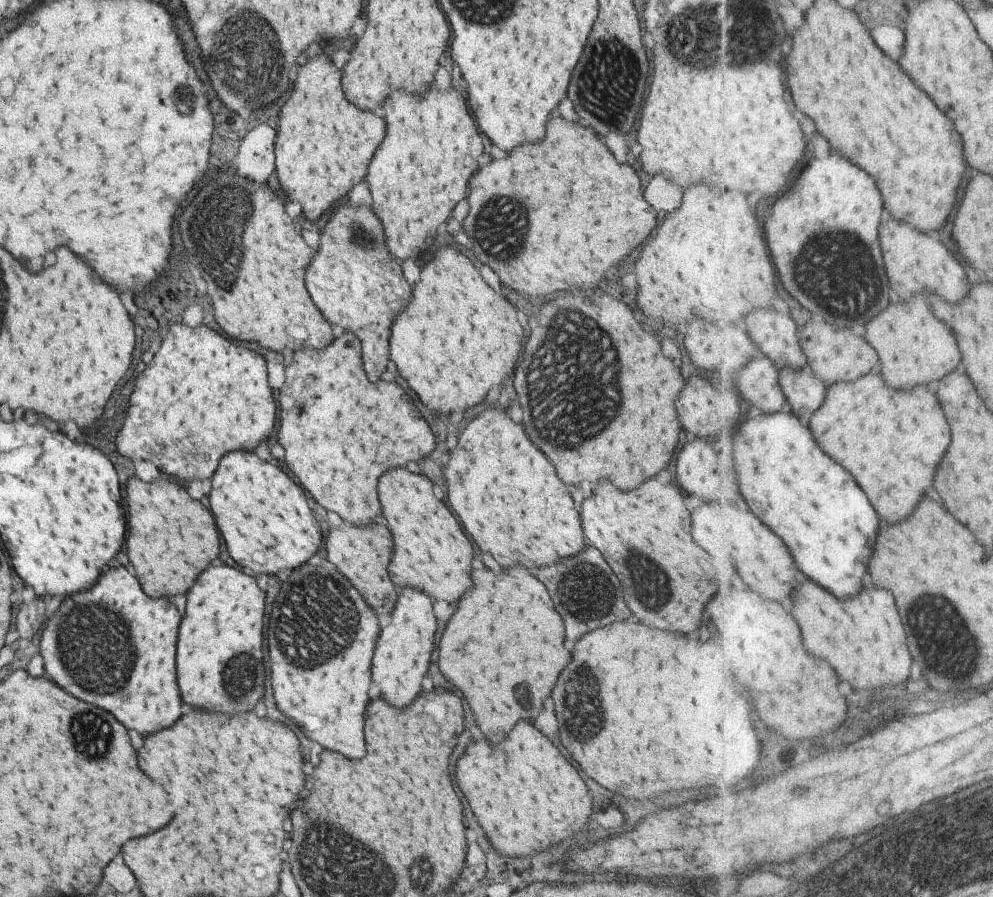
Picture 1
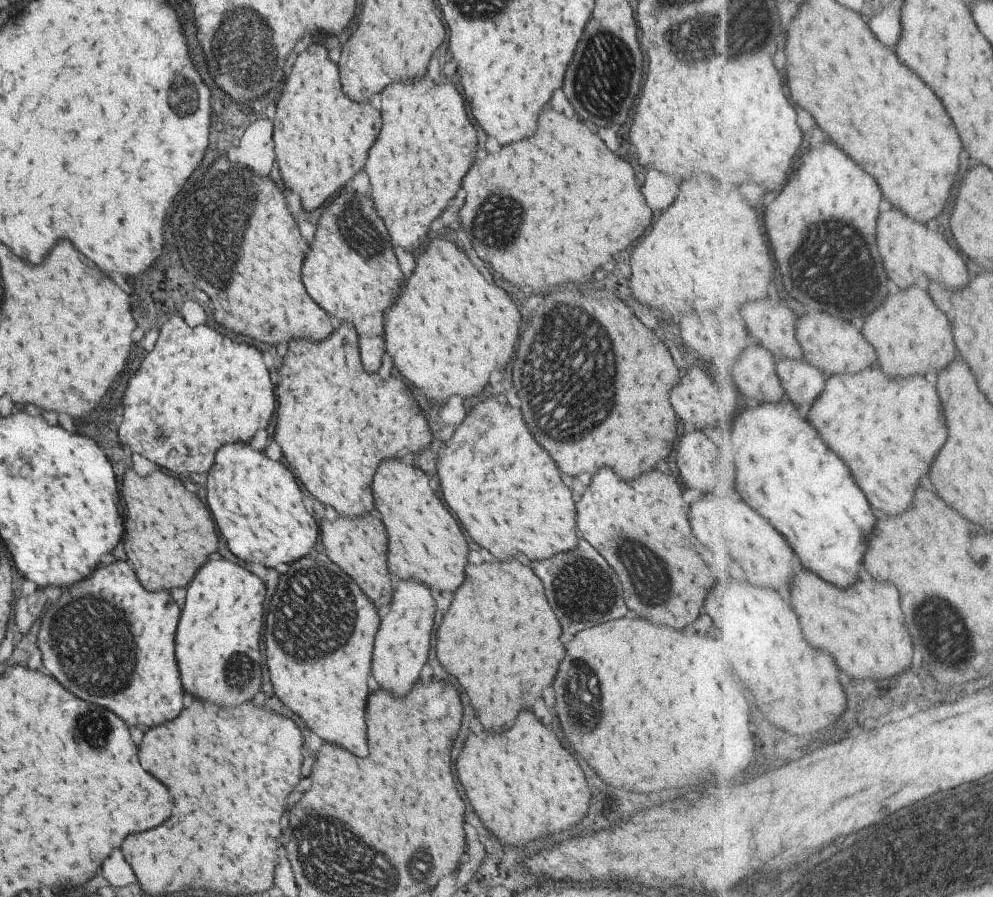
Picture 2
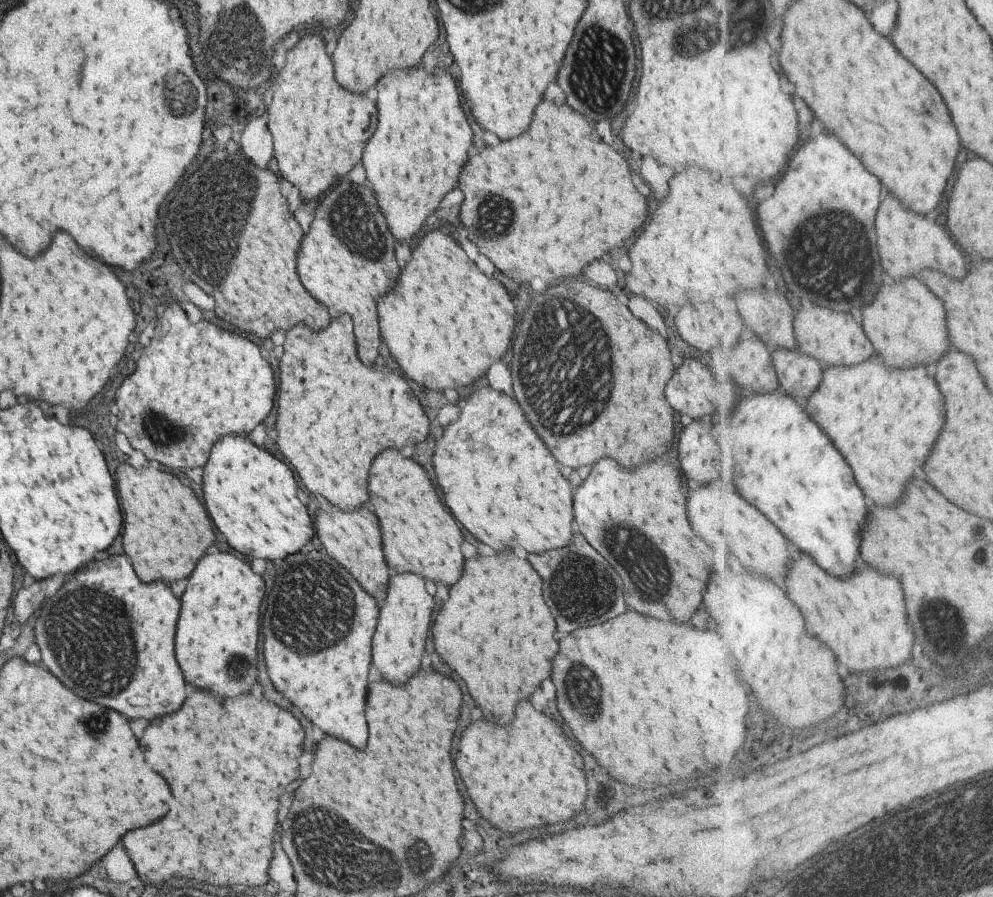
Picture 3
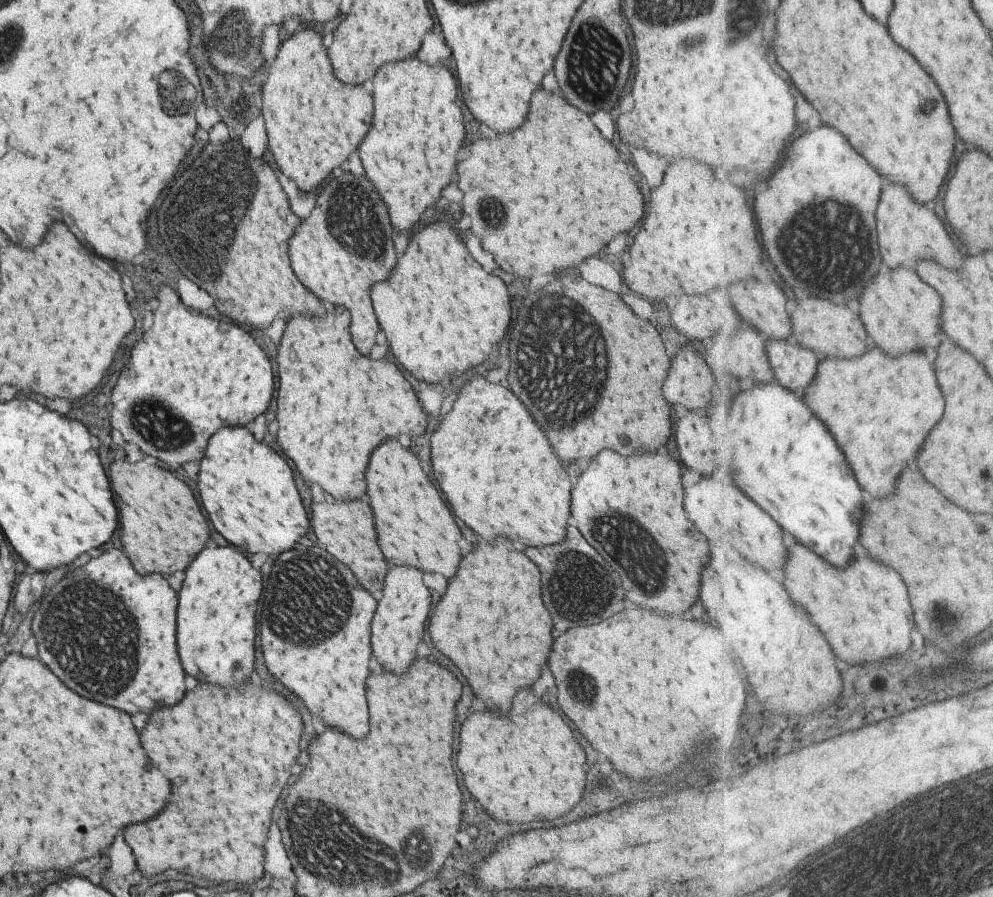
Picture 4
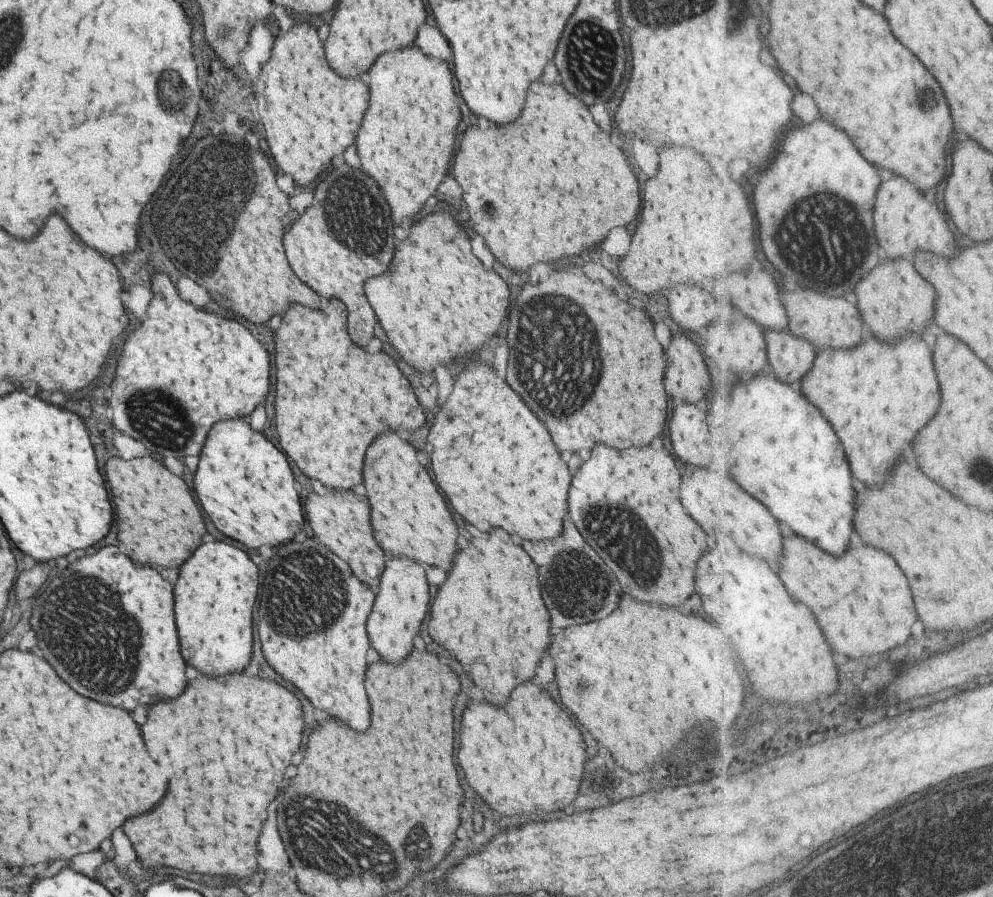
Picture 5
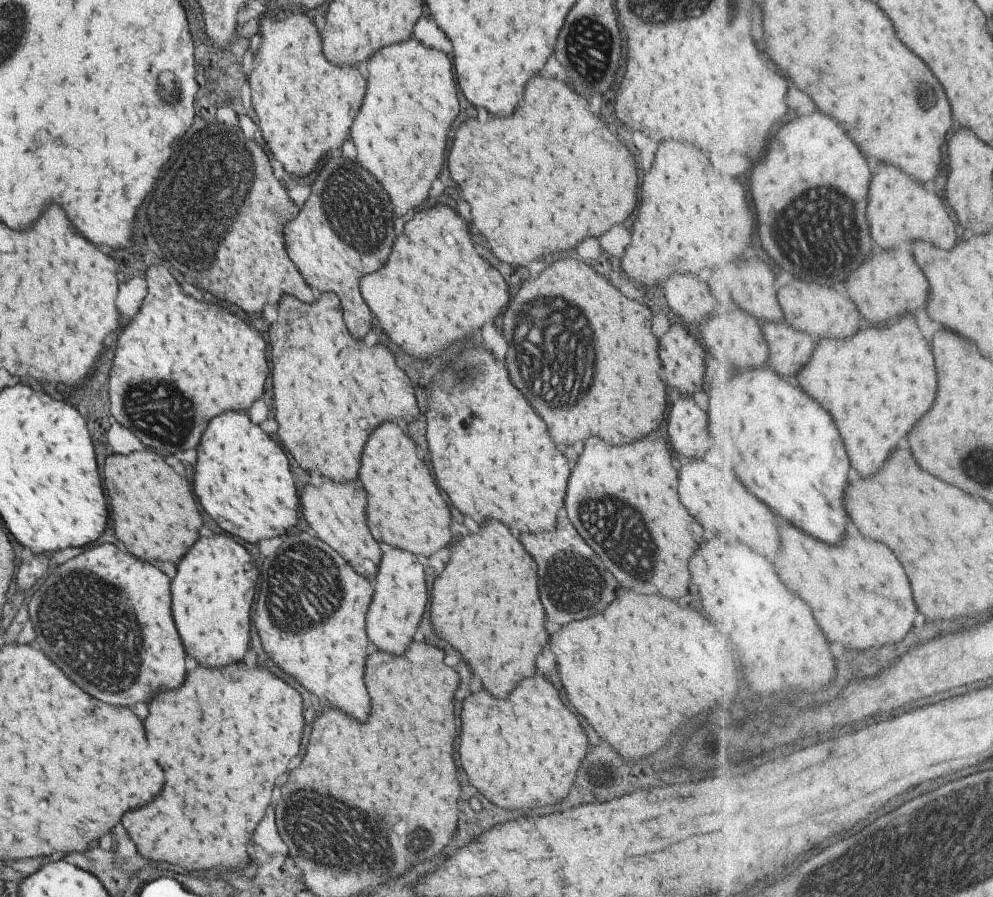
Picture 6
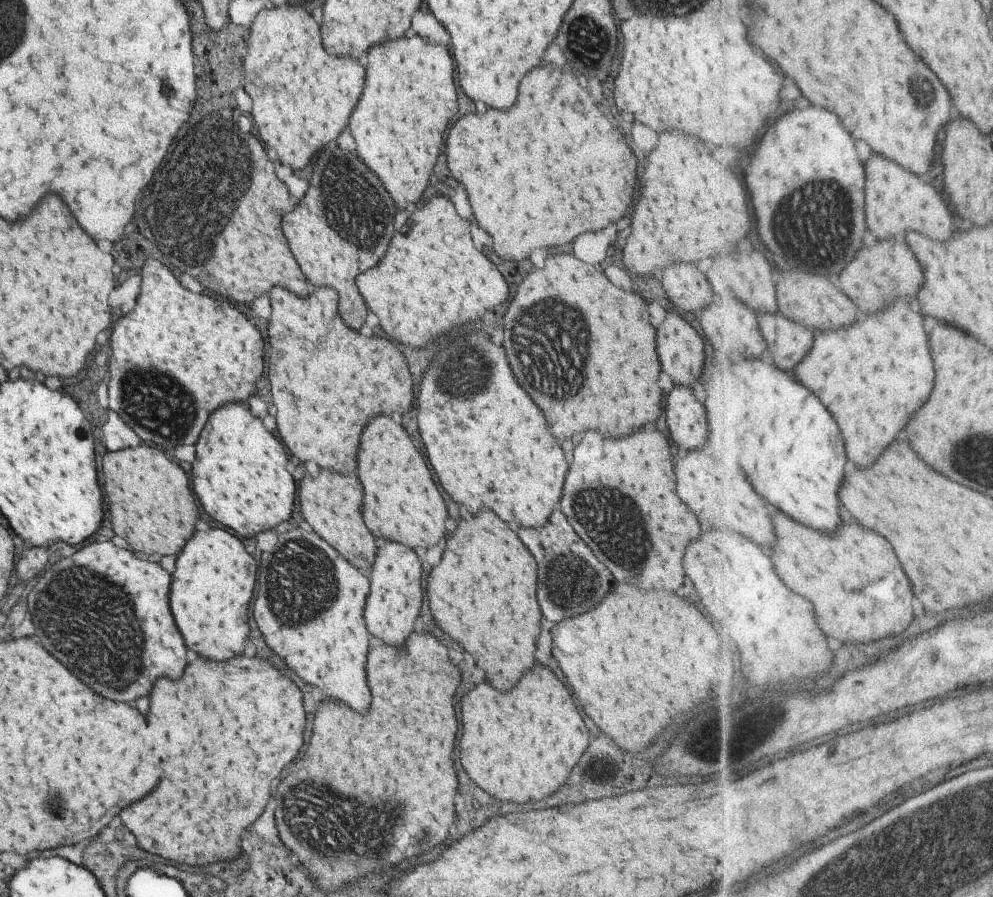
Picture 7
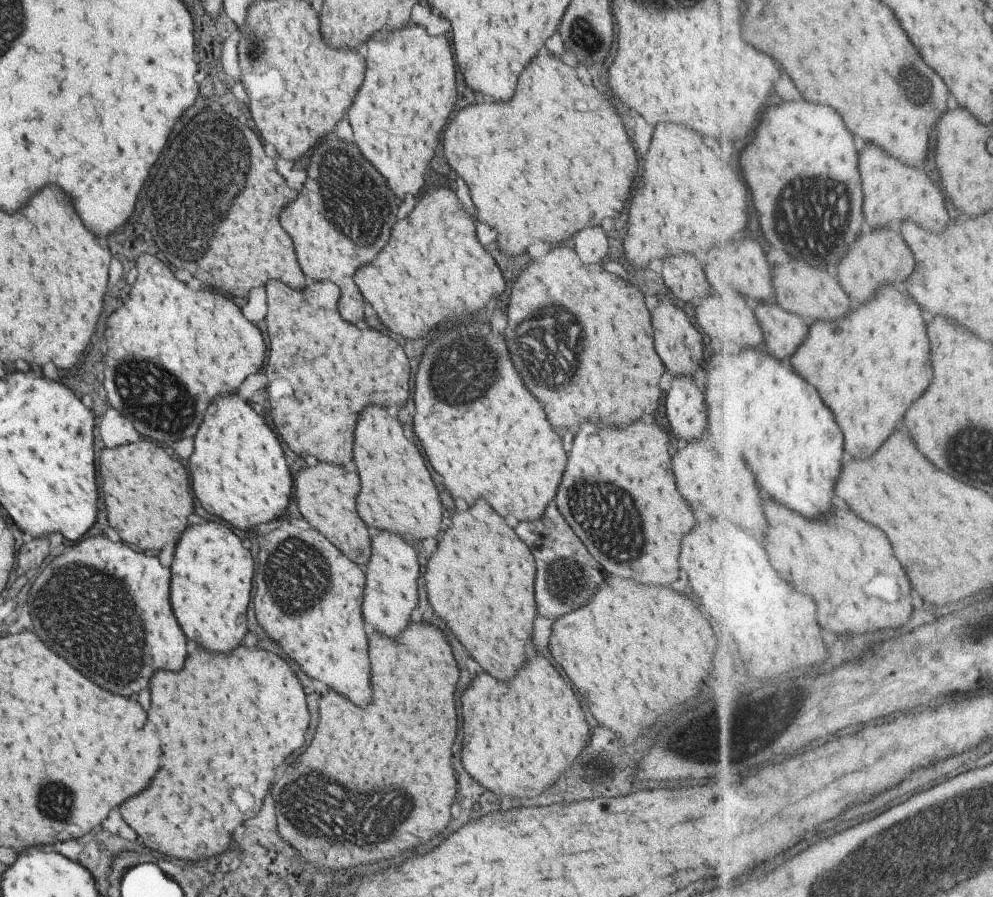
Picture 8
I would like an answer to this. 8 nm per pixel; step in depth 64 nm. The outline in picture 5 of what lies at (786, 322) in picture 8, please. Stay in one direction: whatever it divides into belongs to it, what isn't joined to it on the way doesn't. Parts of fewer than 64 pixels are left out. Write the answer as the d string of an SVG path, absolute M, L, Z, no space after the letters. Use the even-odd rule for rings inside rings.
M789 330L765 332L772 373L785 384L800 387L815 364L816 348Z

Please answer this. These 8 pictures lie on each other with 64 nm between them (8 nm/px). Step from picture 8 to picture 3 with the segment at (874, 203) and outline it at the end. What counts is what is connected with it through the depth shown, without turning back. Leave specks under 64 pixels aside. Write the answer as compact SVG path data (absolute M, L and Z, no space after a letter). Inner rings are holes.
M887 193L879 204L875 216L875 232L881 266L887 279L894 283L909 280L911 273L919 276L924 270L939 270L947 276L951 274L951 278L965 276L967 272L967 262L963 262L965 254L951 240L951 236L947 236L947 232L927 216L907 210L905 202L901 202L895 194Z

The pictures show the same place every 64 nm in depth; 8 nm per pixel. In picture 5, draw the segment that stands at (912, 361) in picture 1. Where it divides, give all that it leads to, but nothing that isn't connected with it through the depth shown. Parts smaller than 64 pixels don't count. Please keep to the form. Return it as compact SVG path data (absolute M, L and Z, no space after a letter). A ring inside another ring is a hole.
M905 257L885 261L871 270L861 282L857 282L855 290L856 306L859 319L862 319L875 336L883 340L893 340L907 330L923 332L925 324L933 320L933 306L937 300L937 290L927 282L914 265Z

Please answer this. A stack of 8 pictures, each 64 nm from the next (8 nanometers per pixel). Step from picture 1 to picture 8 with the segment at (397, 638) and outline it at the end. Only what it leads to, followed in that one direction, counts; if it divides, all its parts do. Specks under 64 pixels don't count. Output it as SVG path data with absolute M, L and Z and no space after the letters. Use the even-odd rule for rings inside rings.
M373 530L371 534L371 556L365 566L365 588L361 614L377 632L385 636L397 636L407 626L409 614L417 604L417 556L409 544L397 534L385 530Z

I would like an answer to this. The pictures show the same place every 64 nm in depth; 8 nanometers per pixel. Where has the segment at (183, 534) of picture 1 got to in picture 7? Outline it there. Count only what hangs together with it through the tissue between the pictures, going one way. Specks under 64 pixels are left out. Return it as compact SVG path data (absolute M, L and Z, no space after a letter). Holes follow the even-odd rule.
M151 446L125 448L105 452L101 462L101 490L107 498L107 510L113 532L127 542L129 548L141 554L177 554L183 540L191 536L197 518L189 482L183 470L165 458L163 452Z

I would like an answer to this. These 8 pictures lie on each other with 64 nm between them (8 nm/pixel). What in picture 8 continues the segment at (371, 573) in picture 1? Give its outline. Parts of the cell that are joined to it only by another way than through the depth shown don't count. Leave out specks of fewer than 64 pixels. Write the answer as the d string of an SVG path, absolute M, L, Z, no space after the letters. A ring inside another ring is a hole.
M317 462L311 468L303 468L292 480L297 510L311 524L313 530L323 534L335 548L339 548L353 564L365 564L369 560L369 536L365 524L355 512L355 492L359 488L355 472L347 472L341 466Z

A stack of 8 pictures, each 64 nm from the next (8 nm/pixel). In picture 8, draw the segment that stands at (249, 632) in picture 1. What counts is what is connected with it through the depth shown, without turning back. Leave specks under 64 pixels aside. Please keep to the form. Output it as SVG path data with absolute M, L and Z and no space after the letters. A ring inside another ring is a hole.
M219 522L187 526L175 544L170 576L169 602L183 634L213 652L235 648L247 630L245 612L253 576L249 550L241 546L237 534Z

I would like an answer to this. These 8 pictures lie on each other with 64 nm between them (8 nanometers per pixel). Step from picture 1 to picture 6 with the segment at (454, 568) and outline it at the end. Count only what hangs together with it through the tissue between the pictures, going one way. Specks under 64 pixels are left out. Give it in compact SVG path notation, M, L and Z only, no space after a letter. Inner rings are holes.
M379 424L363 444L361 450L359 480L367 494L367 528L375 542L383 542L393 548L403 548L417 556L429 556L431 552L449 544L449 510L439 494L437 486L425 464L417 458L411 438L407 438L395 424Z

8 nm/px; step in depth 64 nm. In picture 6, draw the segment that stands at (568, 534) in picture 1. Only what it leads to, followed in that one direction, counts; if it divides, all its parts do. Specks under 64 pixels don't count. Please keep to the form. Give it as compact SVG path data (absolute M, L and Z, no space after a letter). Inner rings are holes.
M467 350L469 354L455 354L445 368L441 368L441 372L433 378L431 386L428 387L427 412L424 413L425 418L425 442L427 442L427 450L429 450L429 462L433 468L433 476L439 484L439 488L449 496L451 504L461 512L471 516L475 522L483 522L483 518L495 518L501 524L505 524L509 530L515 532L545 532L551 530L555 524L555 512L563 506L563 492L565 492L565 484L567 484L567 476L569 476L569 466L563 458L563 454L555 448L555 444L551 442L543 420L533 412L533 408L527 404L527 400L523 398L523 394L511 384L505 364L501 360L495 360L491 352L487 350Z

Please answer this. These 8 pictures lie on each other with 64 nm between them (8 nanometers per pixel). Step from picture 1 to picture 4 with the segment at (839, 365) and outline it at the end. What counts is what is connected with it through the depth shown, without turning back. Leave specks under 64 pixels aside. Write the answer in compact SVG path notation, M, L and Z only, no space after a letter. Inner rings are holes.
M799 296L794 303L791 306L793 339L799 346L813 350L820 360L825 360L825 356L853 358L867 350L867 330L859 314L855 314L851 308L811 296Z

